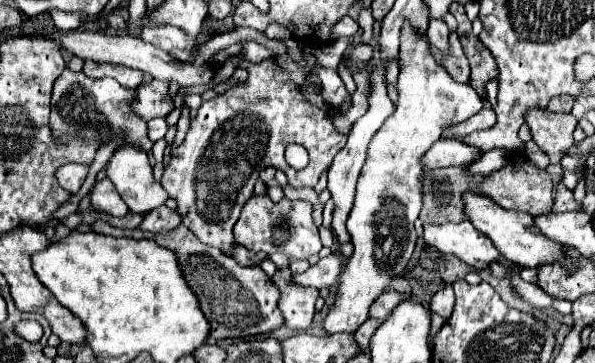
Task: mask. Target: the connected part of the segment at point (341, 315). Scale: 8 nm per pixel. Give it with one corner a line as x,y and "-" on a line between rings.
405,23
401,29
397,89
399,99
395,113
369,143
369,157
357,183
355,205
347,219
355,253
339,277
337,301
323,323
329,333
355,333
357,327
369,319
371,303
381,295
391,277
407,269
417,243
413,223
423,203
421,155
429,151
445,127
457,125
483,109
483,99
477,91
467,83
457,83
445,67
437,63
427,37
415,31
411,23

